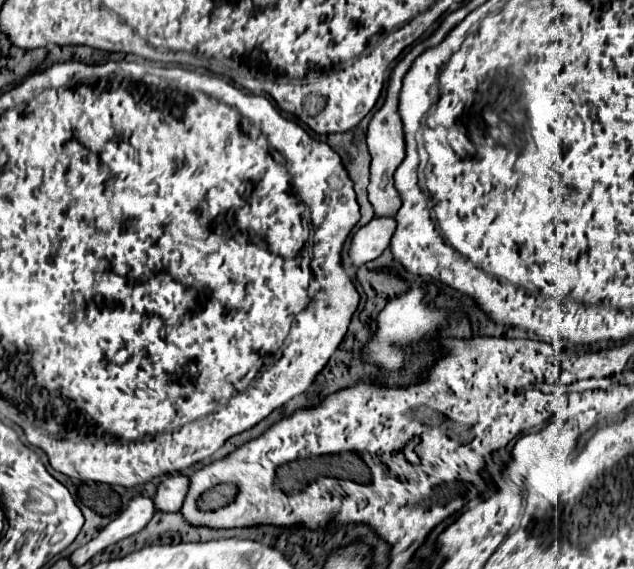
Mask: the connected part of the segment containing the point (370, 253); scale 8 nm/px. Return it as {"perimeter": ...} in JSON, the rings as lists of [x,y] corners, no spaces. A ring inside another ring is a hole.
{"perimeter":[[[373,217],[371,223],[361,227],[353,235],[347,251],[353,267],[361,267],[377,259],[389,247],[393,231],[395,231],[395,221],[391,217],[383,217],[383,219]]]}

